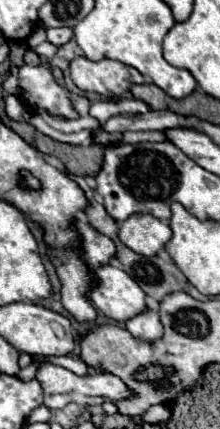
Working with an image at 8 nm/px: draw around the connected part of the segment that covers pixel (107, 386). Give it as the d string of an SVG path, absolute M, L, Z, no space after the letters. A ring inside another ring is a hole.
M32 356L32 362L38 366L36 380L42 384L44 406L48 406L48 408L64 408L70 402L76 402L82 406L94 406L94 404L112 402L112 400L118 400L118 398L124 398L130 394L130 390L124 386L124 382L112 374L92 374L92 376L82 378L82 376L76 376L70 370L46 360L44 356Z

